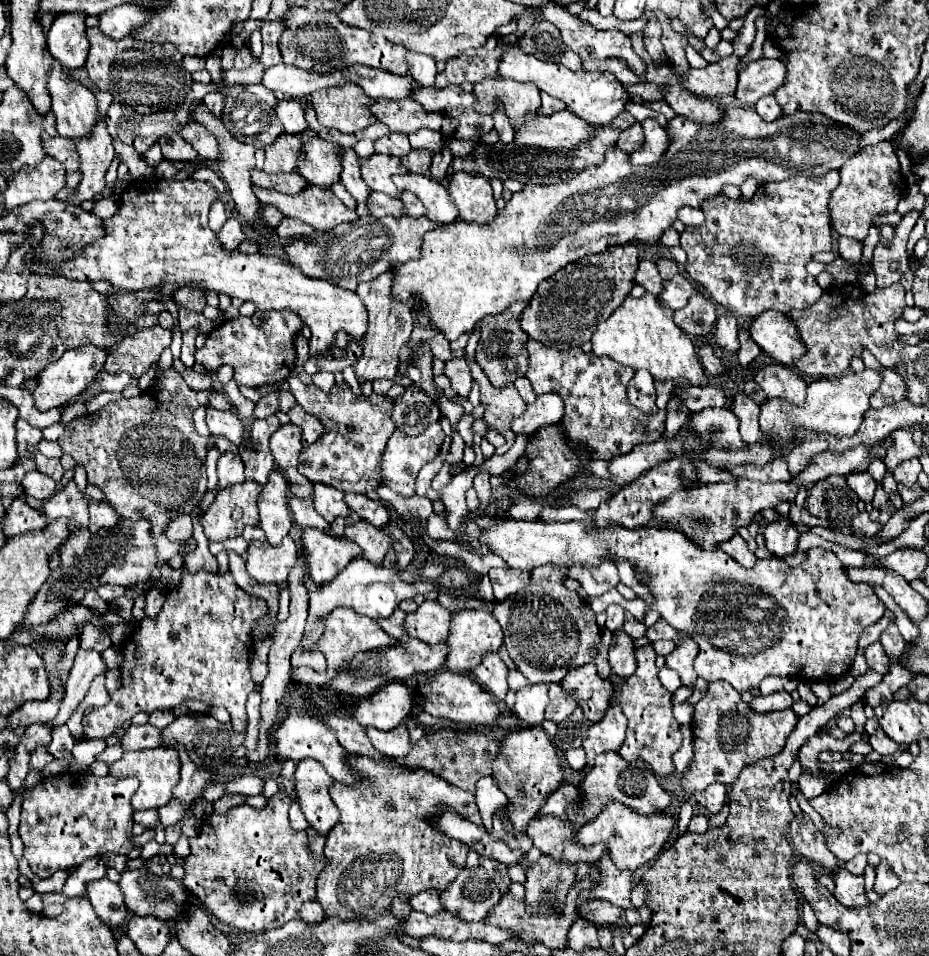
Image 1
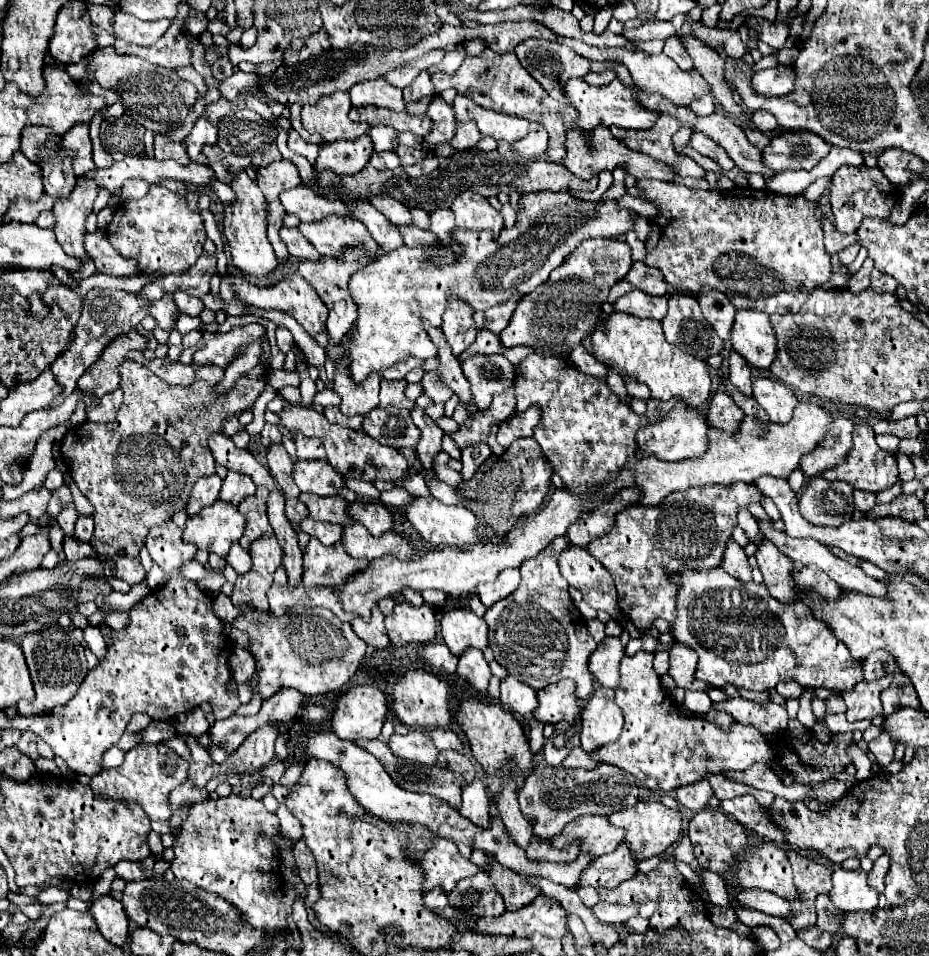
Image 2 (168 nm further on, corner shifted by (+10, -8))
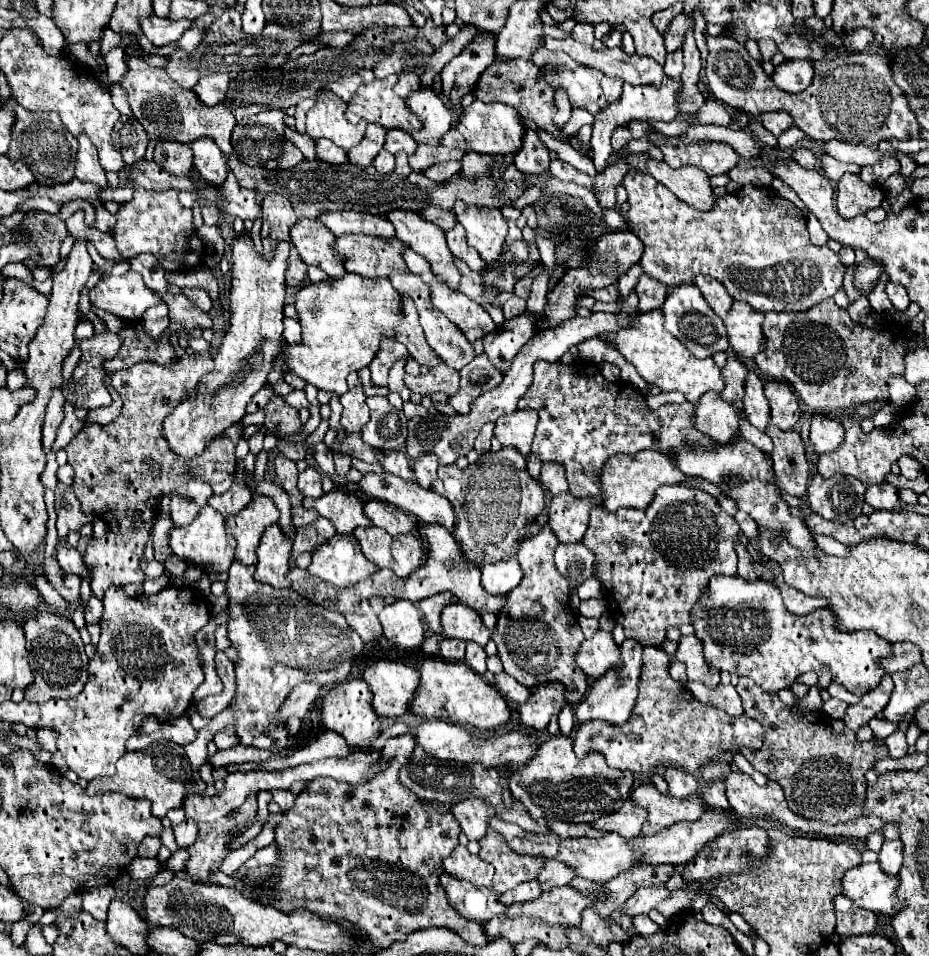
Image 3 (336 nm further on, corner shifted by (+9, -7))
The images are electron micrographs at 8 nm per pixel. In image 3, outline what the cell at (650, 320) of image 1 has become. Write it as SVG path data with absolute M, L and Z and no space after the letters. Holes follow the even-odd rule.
M661 309L639 315L635 327L621 329L617 333L609 333L607 337L609 337L609 341L613 341L617 345L617 351L629 363L633 363L633 367L639 371L639 375L649 385L657 385L657 387L661 387L661 391L681 391L687 397L687 401L691 401L693 405L699 403L703 393L707 393L707 391L721 393L725 387L721 369L715 365L713 357L695 359L691 355L691 351L687 347L683 347L683 343L679 343L679 339L675 339L671 333L667 333L663 329Z

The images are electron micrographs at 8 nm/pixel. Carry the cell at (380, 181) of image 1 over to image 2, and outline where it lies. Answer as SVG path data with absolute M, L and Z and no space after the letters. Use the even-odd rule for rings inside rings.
M370 194L370 204L380 210L392 224L410 224L408 208L388 194Z

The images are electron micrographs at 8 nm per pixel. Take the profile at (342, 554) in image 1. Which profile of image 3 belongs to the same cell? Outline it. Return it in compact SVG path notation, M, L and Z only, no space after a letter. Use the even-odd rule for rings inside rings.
M337 533L331 539L327 539L327 543L323 543L323 547L317 547L313 551L313 561L307 567L307 571L323 581L333 583L335 587L349 587L349 585L355 585L355 583L367 579L369 575L373 575L377 571L377 567L375 567L375 563L371 563L363 557L359 541L353 535L339 535Z

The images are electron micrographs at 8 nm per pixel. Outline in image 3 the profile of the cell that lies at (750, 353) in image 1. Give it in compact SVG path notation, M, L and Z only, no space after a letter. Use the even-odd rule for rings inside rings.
M749 371L749 375L747 375L743 405L745 405L749 423L763 433L771 423L771 409L769 409L767 397L763 393L763 383L753 371Z

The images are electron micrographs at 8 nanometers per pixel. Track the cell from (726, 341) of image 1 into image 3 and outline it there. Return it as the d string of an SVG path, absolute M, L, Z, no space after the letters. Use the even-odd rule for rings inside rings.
M699 275L699 277L695 277L695 285L701 289L701 293L703 293L703 297L707 299L707 303L711 305L711 309L713 309L721 319L725 319L725 317L727 317L727 311L731 309L733 299L731 299L729 293L725 291L723 283L719 283L719 281L713 279L713 277Z

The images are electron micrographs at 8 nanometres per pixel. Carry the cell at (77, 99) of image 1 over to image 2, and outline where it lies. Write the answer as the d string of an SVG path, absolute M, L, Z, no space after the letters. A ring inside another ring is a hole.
M74 124L66 134L62 134L62 146L74 152L72 168L76 176L86 174L96 168L92 160L92 142L88 136L88 124Z

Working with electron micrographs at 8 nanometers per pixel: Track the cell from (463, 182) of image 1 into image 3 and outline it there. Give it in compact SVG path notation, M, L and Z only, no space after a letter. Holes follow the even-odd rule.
M457 201L453 211L457 213L457 221L467 229L467 241L471 247L477 249L477 253L491 265L497 263L503 253L503 243L507 237L507 223L505 217L497 207L467 207L463 201Z

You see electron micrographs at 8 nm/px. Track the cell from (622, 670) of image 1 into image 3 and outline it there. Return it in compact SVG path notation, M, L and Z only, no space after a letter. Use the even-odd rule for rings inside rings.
M597 631L593 639L585 639L577 651L577 665L587 677L597 679L603 671L619 665L619 647L609 631Z

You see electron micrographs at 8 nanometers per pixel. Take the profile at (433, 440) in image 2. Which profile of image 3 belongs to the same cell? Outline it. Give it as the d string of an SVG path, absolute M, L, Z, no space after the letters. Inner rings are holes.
M431 453L421 455L421 457L419 457L419 463L413 465L415 481L417 481L421 487L429 489L429 487L431 487L431 481L433 481L435 475L437 475L437 467L439 467L439 461L435 459L435 455L431 455Z

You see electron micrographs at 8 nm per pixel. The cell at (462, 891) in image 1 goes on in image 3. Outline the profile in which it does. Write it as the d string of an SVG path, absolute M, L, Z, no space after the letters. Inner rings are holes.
M527 881L527 883L519 883L515 889L507 891L501 895L501 901L507 905L513 903L525 903L525 901L535 901L541 895L541 883L539 881Z

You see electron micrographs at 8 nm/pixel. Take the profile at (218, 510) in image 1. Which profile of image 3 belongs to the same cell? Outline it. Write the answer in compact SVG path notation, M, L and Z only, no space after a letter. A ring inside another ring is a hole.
M203 507L203 511L199 511L199 515L189 525L175 527L169 531L169 547L179 559L183 559L185 563L197 569L203 569L205 573L225 573L233 563L235 539L227 535L223 515L219 515L217 511L211 511L211 507Z

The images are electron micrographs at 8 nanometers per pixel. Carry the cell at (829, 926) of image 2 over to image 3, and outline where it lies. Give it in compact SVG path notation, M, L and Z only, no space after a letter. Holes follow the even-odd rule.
M839 895L835 901L835 915L837 915L837 933L841 937L873 933L879 927L879 915L855 905L849 897Z

